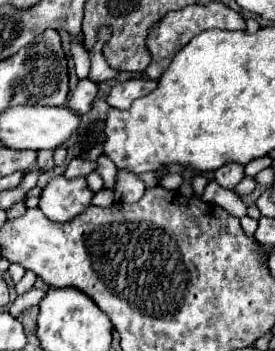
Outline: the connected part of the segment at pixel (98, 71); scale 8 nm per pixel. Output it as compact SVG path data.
M92 46L92 48L88 50L88 54L90 54L90 60L92 60L92 70L90 70L88 78L90 78L92 82L112 80L112 78L116 78L116 76L120 74L120 70L112 68L112 66L104 60L104 56L102 56L102 48Z

